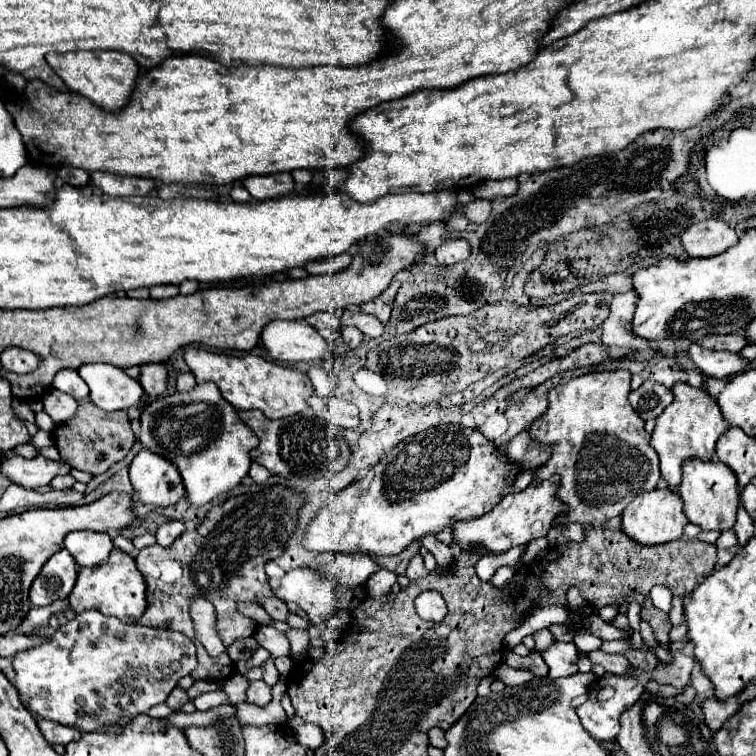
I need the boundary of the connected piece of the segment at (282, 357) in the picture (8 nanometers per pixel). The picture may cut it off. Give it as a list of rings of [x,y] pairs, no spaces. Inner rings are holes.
[[[273,320],[261,332],[261,342],[277,362],[311,362],[325,358],[327,340],[303,320]]]

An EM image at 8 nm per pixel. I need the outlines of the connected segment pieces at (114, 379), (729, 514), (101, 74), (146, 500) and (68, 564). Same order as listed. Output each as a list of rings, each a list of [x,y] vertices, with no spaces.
[[[87,364],[79,368],[79,374],[91,390],[89,398],[101,410],[127,410],[135,406],[143,396],[143,388],[139,386],[139,382],[129,378],[125,370],[117,366]]]
[[[691,458],[691,462],[683,462],[683,480],[677,492],[685,502],[685,516],[689,522],[701,526],[703,530],[723,532],[733,528],[739,508],[739,492],[735,474],[731,474],[729,466],[723,466],[721,462],[699,462],[697,458]]]
[[[67,52],[67,54],[47,54],[47,64],[57,72],[57,76],[69,86],[69,90],[87,96],[91,102],[105,110],[119,110],[129,100],[135,78],[139,74],[137,62],[123,52]]]
[[[143,448],[133,458],[129,474],[135,494],[143,504],[165,508],[185,496],[185,486],[175,464],[157,454],[151,454],[147,448]]]
[[[63,548],[53,554],[39,576],[33,580],[29,598],[33,606],[49,606],[59,598],[67,598],[77,580],[77,564],[73,556]]]

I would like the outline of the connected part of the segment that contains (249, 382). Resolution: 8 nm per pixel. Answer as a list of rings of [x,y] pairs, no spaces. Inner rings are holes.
[[[187,348],[183,358],[197,382],[215,382],[221,396],[237,410],[261,410],[267,418],[291,416],[303,412],[307,408],[307,398],[313,394],[313,384],[307,374],[297,368],[269,362],[255,354],[229,356],[203,348]]]

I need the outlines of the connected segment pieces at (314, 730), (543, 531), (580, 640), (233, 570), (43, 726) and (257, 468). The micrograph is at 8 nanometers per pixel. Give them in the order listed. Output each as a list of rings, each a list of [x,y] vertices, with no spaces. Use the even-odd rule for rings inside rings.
[[[303,724],[299,728],[295,728],[295,740],[309,748],[309,750],[317,750],[321,744],[323,744],[325,738],[321,734],[321,728],[315,726],[315,724]]]
[[[553,476],[543,482],[533,482],[521,492],[507,494],[507,498],[503,498],[491,512],[479,516],[479,518],[457,522],[453,526],[453,536],[455,536],[453,542],[459,544],[459,548],[463,548],[463,550],[479,544],[479,546],[485,546],[487,550],[491,550],[493,554],[501,554],[513,546],[527,544],[535,538],[547,536],[547,532],[555,524],[555,520],[569,512],[569,506],[563,504],[555,496],[557,486],[559,486],[559,476]]]
[[[581,628],[581,630],[577,630],[577,632],[575,632],[575,636],[573,636],[573,642],[575,642],[575,645],[579,651],[587,653],[600,649],[602,645],[601,638],[597,638],[597,636],[591,636],[591,632],[587,632],[585,628]]]
[[[283,484],[263,486],[259,492],[227,498],[213,506],[205,520],[191,532],[183,532],[171,546],[147,546],[137,554],[137,568],[147,582],[147,610],[139,624],[151,628],[179,630],[197,646],[199,666],[191,672],[195,680],[225,680],[229,676],[227,652],[211,658],[203,644],[195,638],[193,620],[189,614],[191,596],[205,596],[217,606],[217,632],[225,648],[237,638],[253,636],[257,622],[237,612],[237,602],[257,602],[257,598],[271,596],[265,576],[265,564],[283,554],[287,540],[295,532],[299,510],[305,502],[303,492],[293,492]]]
[[[35,716],[35,720],[37,720],[41,734],[45,736],[45,740],[49,744],[69,744],[81,736],[81,732],[75,730],[73,726],[63,726],[59,722],[51,722],[51,720],[39,718],[39,716]]]
[[[253,462],[253,464],[251,464],[251,470],[249,470],[249,476],[251,476],[257,484],[265,484],[265,482],[267,482],[267,478],[269,478],[269,470],[267,470],[267,468],[263,468],[261,464]]]

